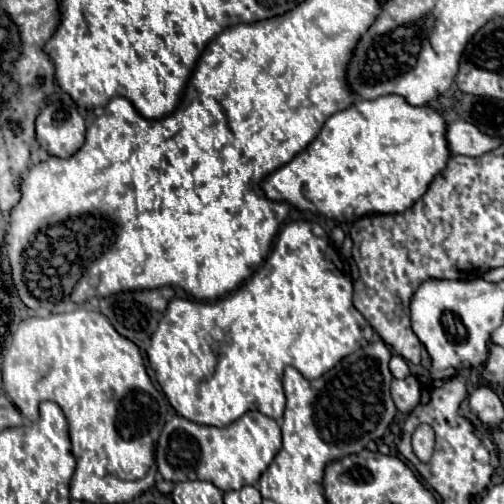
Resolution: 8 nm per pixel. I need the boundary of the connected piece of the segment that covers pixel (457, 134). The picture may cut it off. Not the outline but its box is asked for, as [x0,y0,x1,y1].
[447,120,501,156]

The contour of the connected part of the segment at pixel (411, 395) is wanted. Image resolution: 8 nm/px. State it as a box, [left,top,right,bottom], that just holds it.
[391,376,421,412]

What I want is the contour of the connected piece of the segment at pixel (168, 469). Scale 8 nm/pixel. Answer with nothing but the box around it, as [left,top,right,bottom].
[155,410,281,490]

